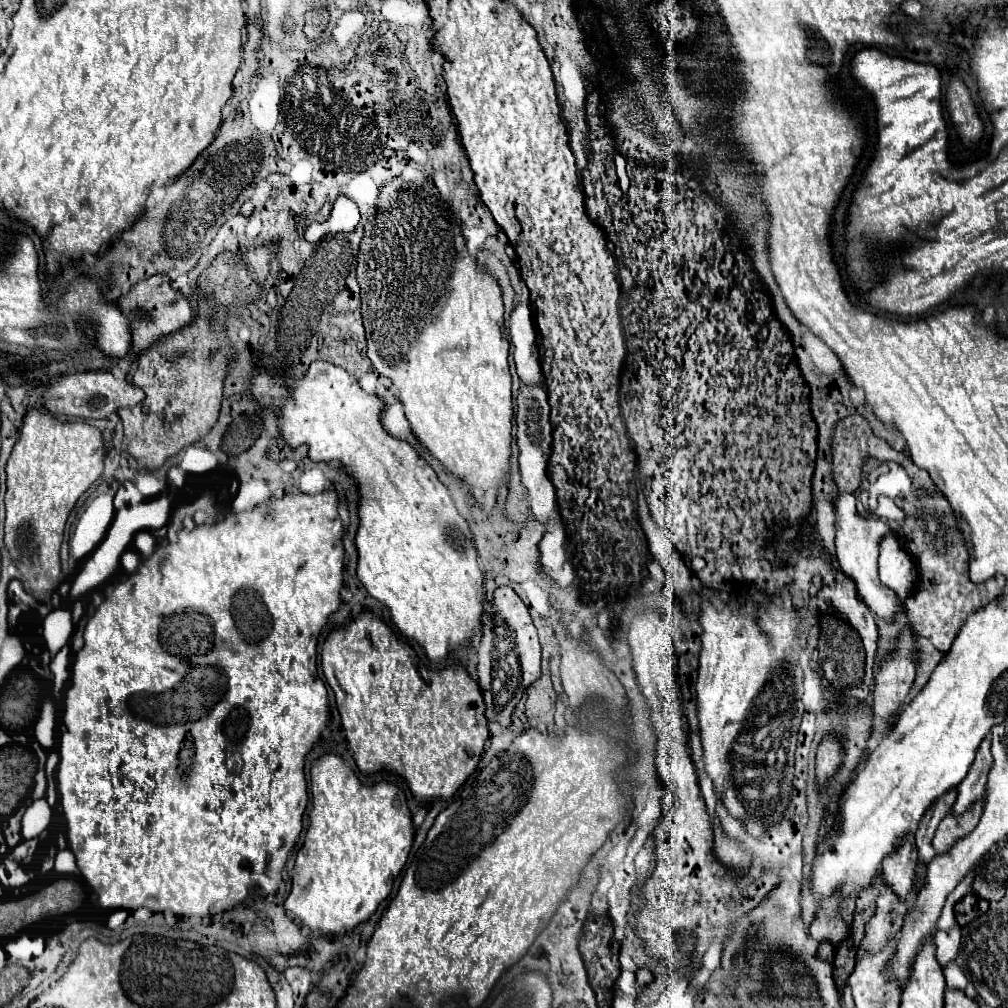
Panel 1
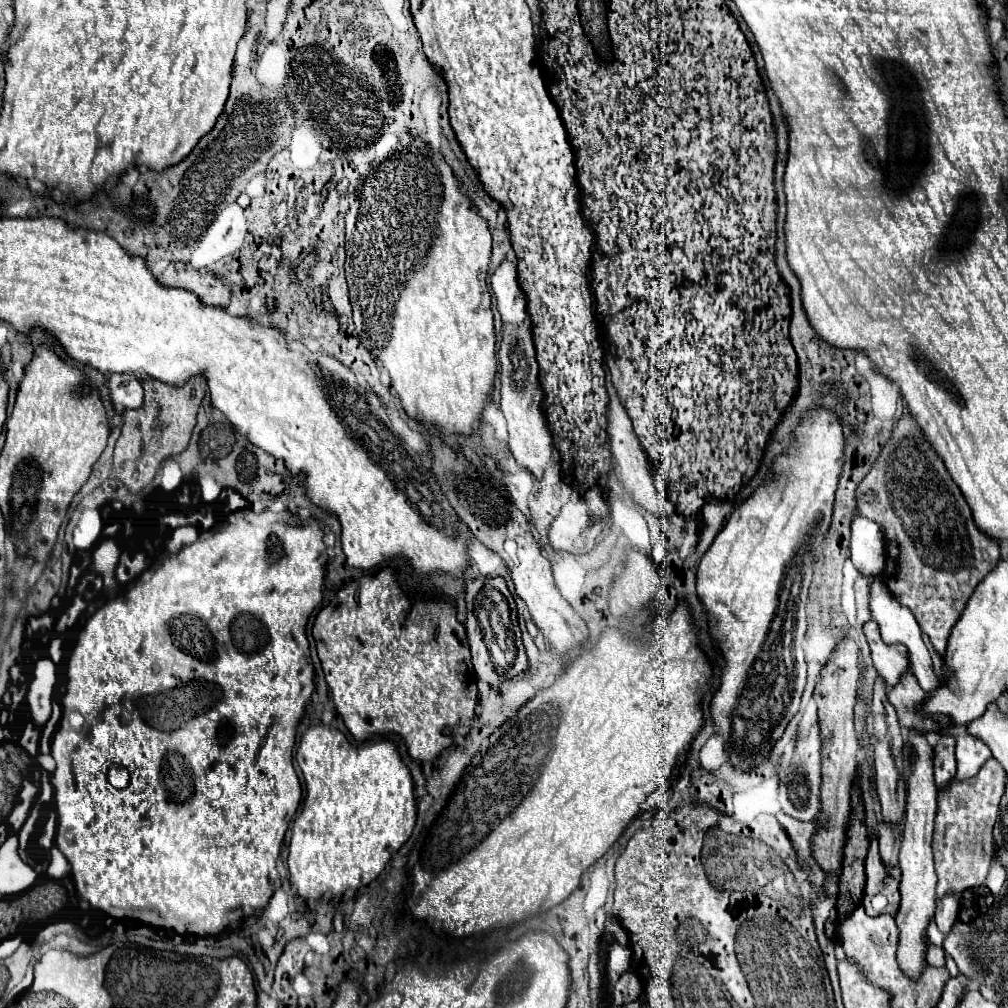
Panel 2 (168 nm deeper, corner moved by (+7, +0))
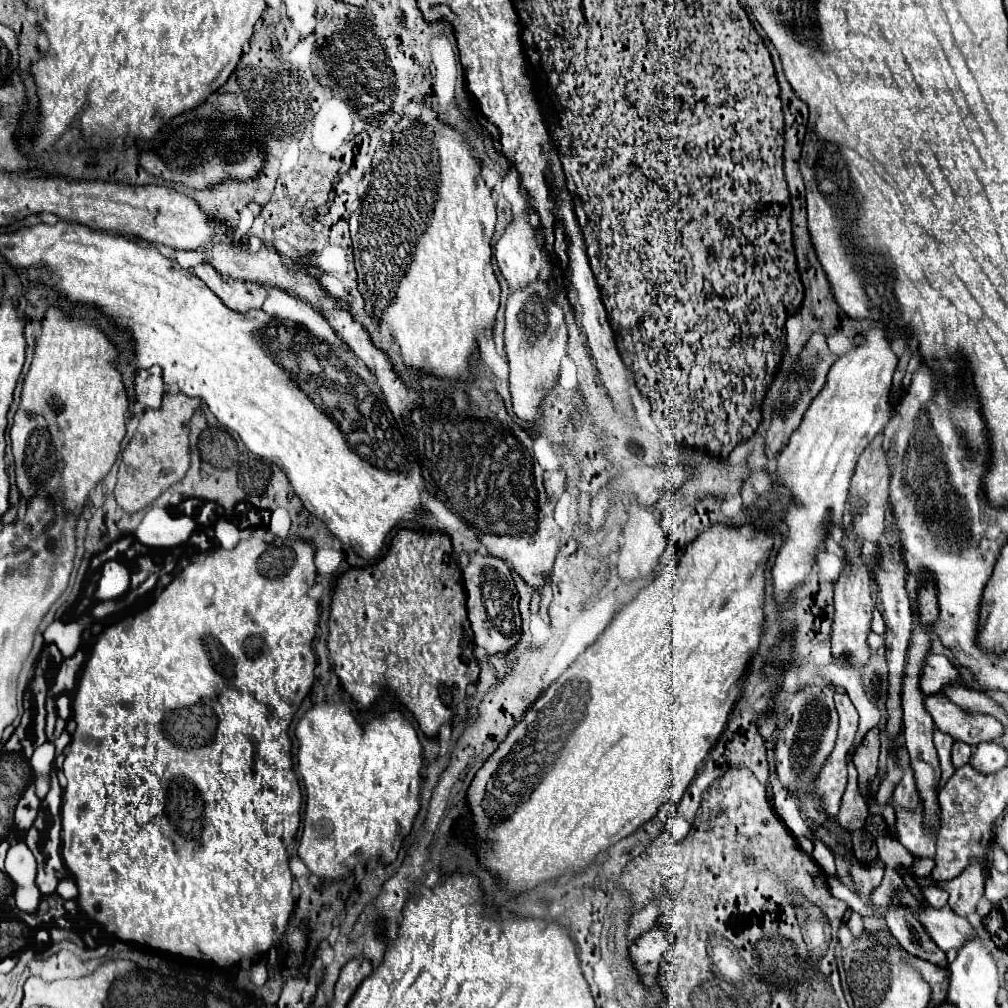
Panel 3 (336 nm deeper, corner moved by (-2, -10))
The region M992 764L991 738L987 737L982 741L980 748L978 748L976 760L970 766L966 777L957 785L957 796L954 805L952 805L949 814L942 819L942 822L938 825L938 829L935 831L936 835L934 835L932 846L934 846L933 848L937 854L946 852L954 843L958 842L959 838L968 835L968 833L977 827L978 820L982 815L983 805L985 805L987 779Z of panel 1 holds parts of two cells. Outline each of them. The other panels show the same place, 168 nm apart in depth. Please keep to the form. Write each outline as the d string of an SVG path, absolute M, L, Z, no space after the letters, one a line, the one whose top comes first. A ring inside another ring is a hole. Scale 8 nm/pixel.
M987 737L978 748L976 760L970 766L966 777L957 785L957 796L949 815L953 815L954 818L962 817L982 798L985 798L987 779L992 764L991 738Z
M982 798L978 804L974 805L974 808L967 811L962 817L954 818L953 815L948 814L942 819L932 841L932 846L937 854L946 852L954 843L958 842L959 838L968 835L977 827L983 805L985 805L985 798Z

